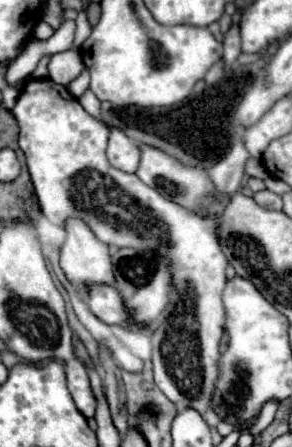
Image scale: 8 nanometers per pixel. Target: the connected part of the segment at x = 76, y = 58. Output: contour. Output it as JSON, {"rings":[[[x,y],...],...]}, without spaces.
{"rings":[[[66,50],[66,52],[54,54],[50,58],[48,70],[50,70],[50,80],[66,86],[68,82],[72,82],[84,70],[80,52],[78,50]]]}

